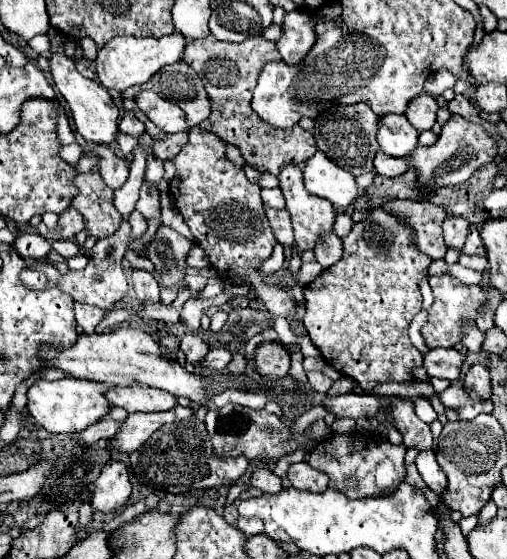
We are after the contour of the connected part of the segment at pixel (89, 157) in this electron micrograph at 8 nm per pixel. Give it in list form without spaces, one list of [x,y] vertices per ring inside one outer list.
[[[88,152],[85,154],[84,157],[82,157],[77,166],[76,166],[76,171],[80,173],[87,173],[88,171],[93,170],[95,167],[95,164],[97,162],[97,157],[92,153]]]

